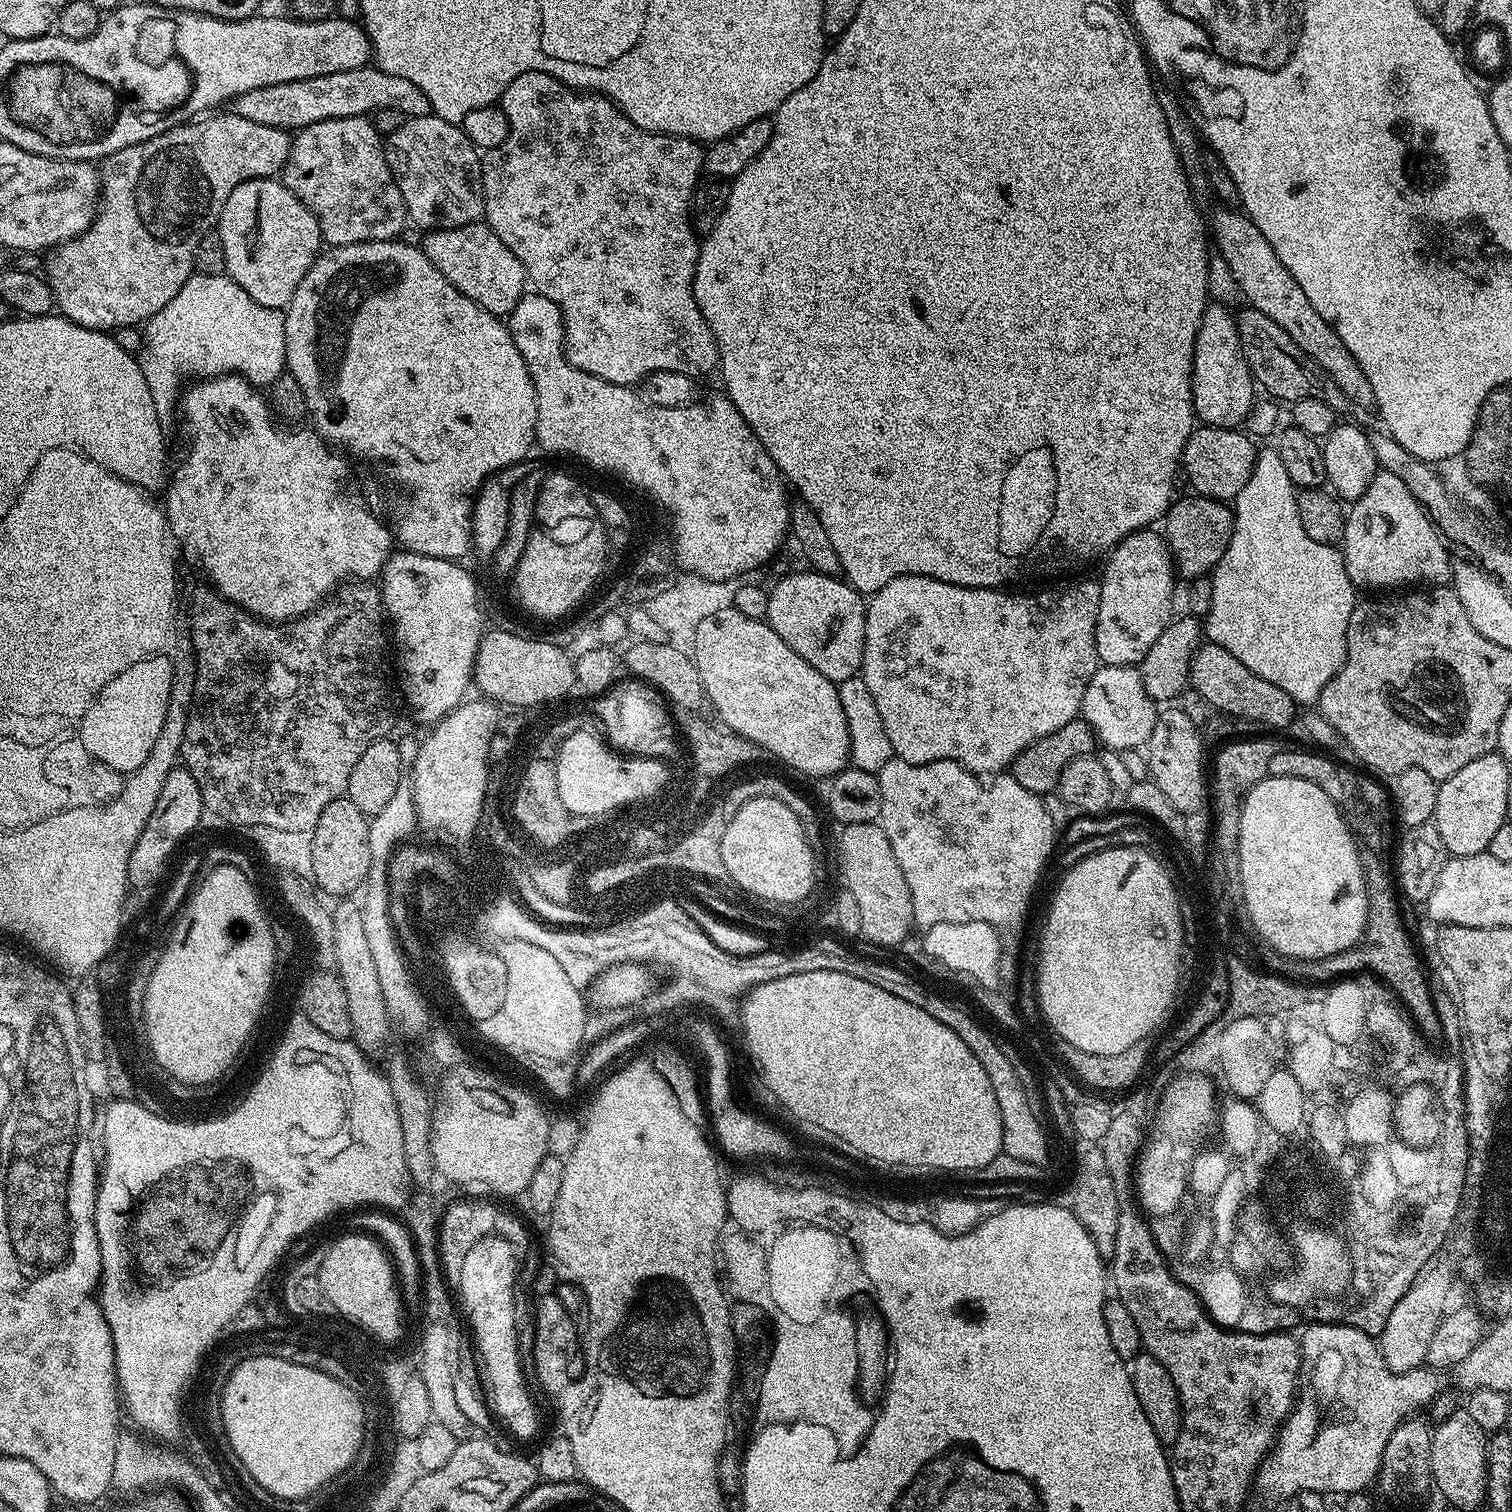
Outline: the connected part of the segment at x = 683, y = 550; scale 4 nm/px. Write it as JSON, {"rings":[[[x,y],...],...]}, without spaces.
{"rings":[[[532,290],[521,296],[518,306],[506,317],[508,332],[514,338],[514,346],[518,346],[518,354],[526,362],[526,370],[534,382],[536,391],[536,444],[544,447],[548,452],[565,452],[568,456],[577,456],[580,460],[585,460],[592,468],[601,468],[604,472],[613,472],[613,477],[619,478],[625,484],[632,484],[635,489],[640,489],[647,493],[653,493],[659,500],[665,500],[672,507],[674,513],[674,560],[685,573],[703,580],[723,580],[725,582],[735,581],[737,578],[744,578],[747,572],[752,572],[755,568],[763,566],[767,560],[772,560],[776,556],[776,551],[784,544],[784,536],[789,535],[788,531],[788,500],[789,489],[786,481],[780,475],[780,468],[770,458],[770,454],[762,446],[762,442],[754,434],[754,430],[738,414],[734,402],[728,399],[727,395],[712,396],[705,404],[691,402],[679,408],[659,408],[650,406],[646,401],[641,400],[639,395],[631,387],[614,382],[606,382],[594,374],[586,374],[578,370],[569,360],[564,359],[564,319],[560,313],[560,308],[550,298],[546,298],[540,292]]]}

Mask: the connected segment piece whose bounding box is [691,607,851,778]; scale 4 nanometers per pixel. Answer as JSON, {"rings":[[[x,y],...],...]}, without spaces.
{"rings":[[[732,607],[726,610],[718,610],[718,614],[710,614],[707,618],[702,618],[702,622],[698,622],[698,634],[694,638],[694,646],[691,651],[694,653],[695,664],[698,674],[701,676],[701,684],[704,687],[707,703],[709,705],[712,703],[716,707],[716,712],[720,715],[721,720],[719,723],[725,729],[736,733],[747,743],[749,740],[750,743],[765,748],[770,755],[777,756],[782,763],[789,764],[794,771],[801,772],[804,776],[827,778],[838,774],[843,768],[849,767],[850,730],[847,728],[846,714],[843,713],[842,702],[839,701],[837,685],[822,674],[818,674],[818,670],[814,670],[814,666],[810,666],[810,662],[806,662],[806,658],[798,658],[798,654],[794,654],[794,650],[790,650],[790,646],[786,646],[786,642],[782,642],[782,638],[778,638],[778,634],[768,623],[754,618],[746,618],[746,614],[738,614],[738,610],[734,610]]]}

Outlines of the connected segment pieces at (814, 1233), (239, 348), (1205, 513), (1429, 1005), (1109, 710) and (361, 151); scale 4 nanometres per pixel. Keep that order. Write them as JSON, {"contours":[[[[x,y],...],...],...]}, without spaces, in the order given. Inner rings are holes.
{"contours":[[[[817,1224],[790,1226],[764,1252],[764,1280],[772,1280],[772,1292],[776,1302],[788,1312],[794,1314],[796,1320],[816,1318],[826,1306],[834,1304],[836,1300],[843,1303],[852,1302],[852,1299],[863,1297],[861,1288],[865,1287],[864,1273],[856,1262],[854,1249],[839,1232],[831,1232],[828,1228],[819,1228]]],[[[193,274],[182,286],[182,290],[178,290],[178,294],[174,294],[174,298],[170,298],[170,302],[166,302],[166,306],[162,306],[162,310],[158,310],[158,314],[151,316],[143,325],[142,351],[138,356],[140,369],[146,378],[146,386],[150,386],[154,406],[164,422],[168,422],[172,412],[174,416],[177,411],[182,385],[185,383],[184,376],[207,378],[239,374],[251,384],[271,386],[286,371],[285,358],[286,330],[283,311],[254,302],[254,298],[250,298],[250,294],[246,294],[246,290],[242,290],[242,286],[238,286],[238,282],[234,282],[227,274]]],[[[1187,494],[1173,499],[1162,517],[1162,535],[1172,552],[1172,563],[1179,575],[1192,582],[1197,577],[1207,577],[1216,563],[1226,554],[1232,537],[1233,509],[1225,501],[1211,500],[1208,496]]],[[[1360,854],[1360,865],[1364,867],[1364,881],[1368,887],[1368,927],[1364,930],[1364,939],[1337,956],[1327,956],[1321,960],[1289,960],[1286,956],[1273,955],[1271,971],[1289,982],[1305,985],[1327,985],[1357,974],[1371,974],[1391,988],[1425,1040],[1443,1041],[1443,1028],[1438,1010],[1435,1009],[1434,992],[1428,989],[1420,956],[1404,929],[1404,920],[1400,917],[1401,901],[1394,880],[1384,880],[1384,872],[1380,872],[1380,864],[1376,864],[1371,854]]],[[[1107,666],[1097,667],[1096,673],[1086,686],[1086,694],[1080,703],[1082,718],[1096,734],[1096,739],[1105,749],[1115,750],[1121,754],[1129,749],[1143,749],[1150,738],[1150,730],[1154,730],[1154,722],[1158,715],[1158,704],[1146,694],[1146,686],[1140,677],[1140,669],[1136,666]]],[[[368,116],[334,118],[314,122],[292,136],[292,149],[284,163],[282,183],[320,220],[320,234],[328,246],[357,244],[371,240],[395,240],[409,223],[402,194],[384,157],[385,141]]]]}

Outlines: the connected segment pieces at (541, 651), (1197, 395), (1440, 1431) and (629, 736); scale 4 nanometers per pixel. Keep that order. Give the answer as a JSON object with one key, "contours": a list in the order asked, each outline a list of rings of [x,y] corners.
{"contours":[[[[488,630],[480,639],[472,678],[475,691],[477,688],[481,697],[492,700],[500,696],[499,700],[512,700],[512,703],[531,703],[550,698],[564,700],[568,695],[572,669],[555,648],[505,636],[502,630]]],[[[1209,303],[1202,314],[1194,342],[1192,363],[1192,410],[1205,425],[1213,428],[1236,428],[1243,425],[1252,412],[1254,381],[1242,354],[1236,316],[1225,305]]],[[[1467,1410],[1450,1414],[1435,1425],[1432,1434],[1432,1480],[1443,1498],[1456,1500],[1456,1504],[1473,1504],[1479,1509],[1485,1503],[1486,1493],[1486,1433]]],[[[624,678],[595,697],[594,716],[602,720],[605,735],[616,740],[620,748],[628,748],[628,752],[649,752],[661,758],[675,752],[670,713],[664,712],[668,703],[659,689],[649,683],[639,678]]]]}

